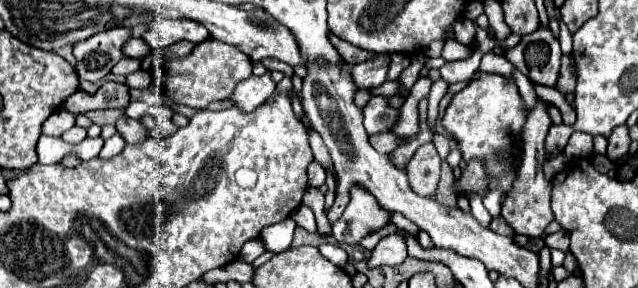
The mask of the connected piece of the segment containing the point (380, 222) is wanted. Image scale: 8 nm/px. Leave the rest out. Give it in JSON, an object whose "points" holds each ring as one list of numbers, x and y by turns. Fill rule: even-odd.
{"points":[[363,187,351,189,351,201,343,215,333,223,333,237,337,243,359,243,363,237,379,231,389,223,389,213,379,207,377,199]]}

